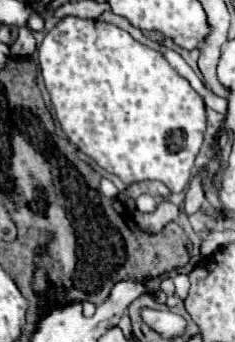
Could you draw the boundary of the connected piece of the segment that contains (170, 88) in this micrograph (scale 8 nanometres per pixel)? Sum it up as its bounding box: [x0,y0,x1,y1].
[39,17,205,193]

